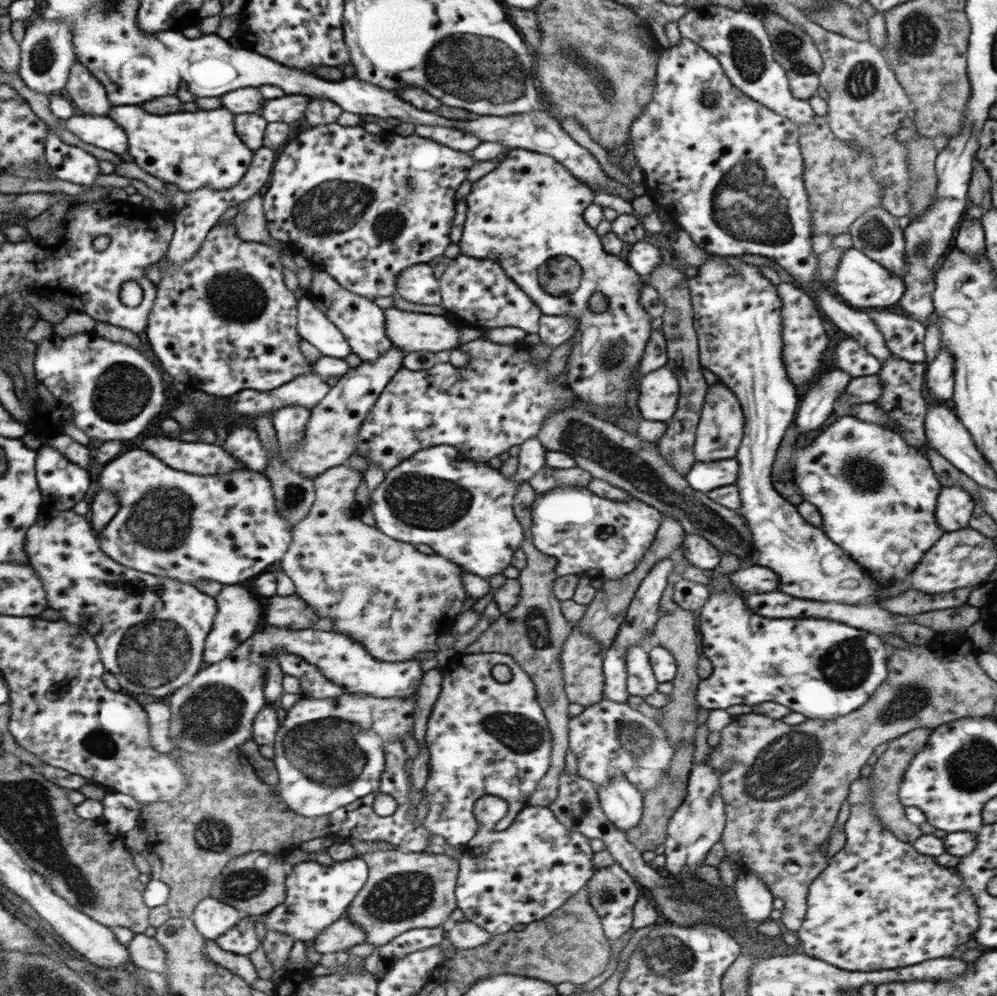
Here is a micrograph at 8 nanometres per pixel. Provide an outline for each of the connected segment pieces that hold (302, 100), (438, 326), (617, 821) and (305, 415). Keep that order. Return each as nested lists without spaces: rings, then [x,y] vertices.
[[[284,95],[280,98],[265,99],[259,114],[265,117],[268,123],[282,121],[290,124],[292,120],[305,116],[310,101],[306,95]]]
[[[394,307],[384,310],[386,334],[391,343],[404,352],[428,351],[431,353],[452,350],[460,346],[461,328],[447,316],[428,313],[404,312]]]
[[[616,779],[597,790],[608,820],[622,831],[629,831],[642,818],[643,795],[628,779]]]
[[[286,405],[272,412],[277,443],[281,448],[296,447],[307,429],[311,411],[305,406]]]

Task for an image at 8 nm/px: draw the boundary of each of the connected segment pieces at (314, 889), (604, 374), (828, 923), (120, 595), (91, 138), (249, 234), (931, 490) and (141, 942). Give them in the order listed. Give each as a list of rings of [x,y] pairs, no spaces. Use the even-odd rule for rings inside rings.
[[[359,856],[330,866],[310,860],[297,863],[293,866],[292,873],[285,878],[287,893],[284,902],[273,908],[262,923],[268,931],[282,931],[304,943],[314,940],[319,932],[345,914],[368,875],[369,866]]]
[[[524,149],[507,150],[506,154],[506,158],[498,164],[498,168],[492,170],[492,172],[475,182],[474,188],[470,190],[470,194],[466,196],[466,202],[468,204],[466,223],[464,224],[462,239],[458,243],[461,248],[461,254],[497,262],[504,269],[504,272],[530,297],[534,304],[538,306],[542,314],[548,316],[568,315],[576,317],[579,320],[579,327],[574,336],[574,347],[571,349],[569,360],[566,364],[567,387],[577,396],[579,401],[592,407],[595,410],[594,413],[600,413],[606,409],[627,410],[627,404],[625,404],[627,392],[632,387],[638,387],[640,384],[640,380],[635,378],[635,370],[639,365],[641,356],[653,331],[652,318],[644,311],[644,305],[640,302],[642,288],[646,288],[646,286],[644,286],[644,277],[640,276],[626,262],[622,261],[618,255],[612,255],[606,252],[602,246],[601,236],[598,236],[597,232],[584,221],[583,212],[590,204],[593,204],[595,200],[596,191],[593,188],[586,186],[582,180],[574,178],[574,176],[562,166],[561,162],[556,161],[550,156]],[[596,292],[602,292],[602,294],[607,297],[608,308],[606,308],[604,312],[592,312],[592,310],[588,308],[588,299]]]
[[[862,777],[856,779],[849,789],[849,802],[851,804],[851,813],[843,829],[846,835],[846,843],[841,851],[834,855],[828,863],[828,866],[819,873],[812,881],[807,896],[807,911],[802,926],[797,930],[797,938],[801,940],[800,951],[808,956],[823,960],[836,968],[848,970],[850,972],[860,971],[879,971],[890,970],[905,966],[914,966],[925,960],[933,958],[951,957],[957,953],[960,944],[966,944],[972,939],[976,931],[980,928],[978,920],[978,905],[971,890],[965,887],[959,870],[956,867],[941,867],[936,863],[934,857],[919,853],[911,843],[898,840],[889,830],[883,828],[879,818],[873,808],[873,798],[871,798],[871,786],[869,778]]]
[[[44,508],[42,518],[38,518],[37,522],[29,529],[30,540],[25,540],[25,551],[30,552],[29,563],[36,569],[37,576],[40,576],[40,579],[44,581],[49,608],[58,610],[62,615],[61,618],[66,622],[77,624],[85,628],[88,634],[91,634],[96,645],[100,646],[101,660],[105,662],[106,669],[118,679],[118,683],[123,691],[130,690],[130,692],[134,692],[134,694],[166,696],[166,694],[173,694],[178,688],[186,687],[193,682],[194,678],[202,671],[203,667],[205,667],[205,644],[213,625],[214,614],[216,614],[217,610],[216,600],[214,600],[214,598],[210,598],[210,596],[202,593],[192,584],[176,582],[177,579],[172,578],[168,580],[168,578],[164,576],[150,576],[148,573],[136,572],[136,570],[130,570],[130,568],[126,568],[126,566],[118,564],[118,561],[115,561],[113,557],[109,557],[101,548],[100,539],[92,527],[88,515],[78,515],[72,511],[72,509],[56,511],[54,509]]]
[[[74,115],[61,122],[64,128],[76,134],[86,144],[110,150],[115,155],[128,152],[128,139],[123,126],[116,124],[116,121],[108,116]]]
[[[258,192],[252,199],[237,206],[239,211],[234,218],[236,236],[244,242],[256,242],[263,246],[279,246],[279,248],[289,249],[284,243],[274,240],[268,234],[262,202],[262,194]]]
[[[850,415],[827,423],[827,425],[823,427],[822,432],[820,432],[810,444],[806,444],[806,446],[802,446],[802,448],[798,448],[794,445],[791,459],[791,463],[794,464],[793,483],[795,484],[795,488],[798,494],[802,495],[804,501],[813,504],[820,511],[823,522],[822,530],[828,534],[830,540],[838,544],[848,557],[855,560],[855,562],[863,568],[864,573],[870,575],[871,578],[883,588],[883,592],[879,594],[879,600],[876,600],[876,602],[879,603],[883,600],[890,599],[901,593],[901,591],[904,592],[904,588],[910,590],[909,586],[907,586],[909,583],[909,574],[917,567],[917,564],[921,562],[925,552],[929,551],[930,547],[945,533],[943,528],[937,525],[937,518],[935,517],[937,498],[943,486],[940,485],[940,482],[934,475],[932,467],[930,466],[931,461],[922,453],[918,453],[917,448],[908,445],[908,443],[900,437],[900,433]]]
[[[135,934],[130,940],[127,951],[131,962],[147,971],[159,972],[163,976],[167,973],[165,950],[152,934]]]

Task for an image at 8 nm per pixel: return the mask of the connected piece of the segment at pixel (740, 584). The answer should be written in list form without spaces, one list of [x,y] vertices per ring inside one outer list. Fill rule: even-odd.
[[[742,566],[736,572],[726,572],[738,589],[750,594],[778,591],[778,575],[763,566]]]

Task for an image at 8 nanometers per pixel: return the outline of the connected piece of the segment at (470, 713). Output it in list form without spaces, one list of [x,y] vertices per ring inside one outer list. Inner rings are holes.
[[[479,653],[479,654],[449,654],[447,655],[441,666],[442,670],[442,689],[440,690],[440,694],[434,707],[432,707],[432,711],[430,711],[430,717],[428,717],[426,736],[425,736],[425,744],[429,748],[429,774],[428,780],[426,782],[426,786],[424,786],[424,798],[428,800],[428,813],[425,818],[425,827],[428,829],[430,834],[438,834],[438,836],[442,836],[444,840],[451,844],[452,846],[460,847],[463,844],[469,843],[470,839],[479,831],[478,821],[475,819],[475,814],[473,813],[473,808],[475,802],[482,798],[484,795],[491,794],[492,796],[498,796],[498,798],[502,798],[505,800],[508,805],[508,810],[506,816],[499,820],[495,827],[494,831],[500,832],[502,829],[508,828],[512,821],[518,816],[518,813],[527,806],[527,800],[530,794],[534,792],[541,782],[542,778],[546,776],[546,772],[550,770],[551,763],[551,748],[552,748],[552,733],[550,732],[548,726],[548,720],[544,717],[544,712],[542,711],[542,706],[538,703],[537,700],[537,692],[535,691],[535,685],[530,680],[530,676],[526,674],[524,669],[520,667],[520,664],[509,655],[505,653]],[[498,664],[506,665],[512,671],[512,680],[510,682],[506,682],[506,684],[501,684],[501,682],[497,682],[491,674],[491,670],[494,666]]]

